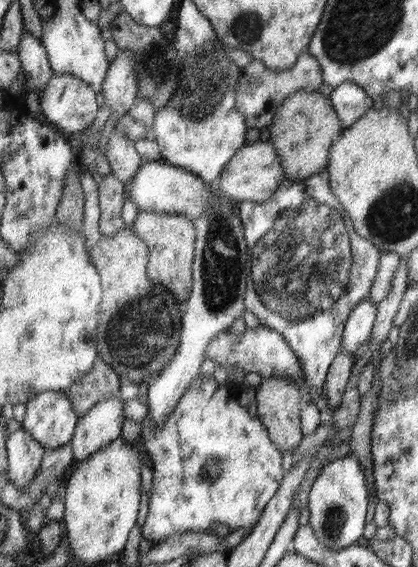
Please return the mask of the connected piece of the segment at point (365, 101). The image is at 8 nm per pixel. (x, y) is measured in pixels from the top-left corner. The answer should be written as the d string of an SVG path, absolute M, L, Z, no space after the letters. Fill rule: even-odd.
M352 81L338 84L331 92L330 100L345 128L351 127L373 108L372 97Z

